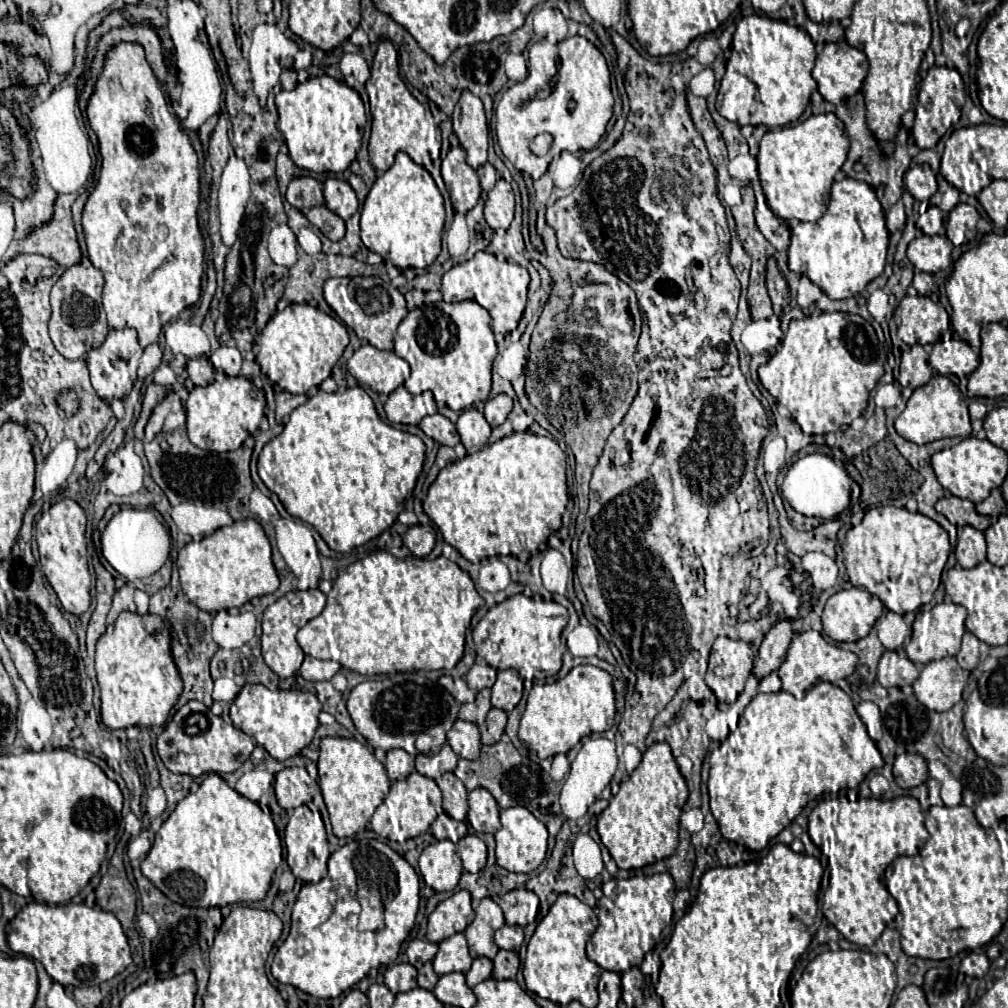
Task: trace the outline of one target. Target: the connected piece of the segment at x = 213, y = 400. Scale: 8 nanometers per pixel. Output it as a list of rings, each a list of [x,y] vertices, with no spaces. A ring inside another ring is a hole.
[[[224,377],[206,387],[194,387],[186,401],[186,429],[190,441],[206,451],[234,451],[252,435],[264,417],[266,399],[246,377]]]

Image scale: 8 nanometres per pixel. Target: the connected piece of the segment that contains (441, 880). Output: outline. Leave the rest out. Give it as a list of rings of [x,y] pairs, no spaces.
[[[436,841],[428,845],[422,851],[418,865],[424,883],[434,891],[454,891],[462,875],[462,861],[458,859],[452,841]]]

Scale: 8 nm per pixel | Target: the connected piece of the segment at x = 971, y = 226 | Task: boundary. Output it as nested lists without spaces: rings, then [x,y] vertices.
[[[958,203],[946,223],[946,237],[952,241],[952,245],[958,247],[970,239],[976,237],[976,223],[980,215],[972,205]]]

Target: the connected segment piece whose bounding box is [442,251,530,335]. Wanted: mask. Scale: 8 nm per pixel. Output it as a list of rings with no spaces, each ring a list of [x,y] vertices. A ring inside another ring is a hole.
[[[478,251],[470,261],[458,263],[442,277],[442,295],[448,303],[458,301],[476,301],[480,303],[492,317],[492,331],[496,335],[508,335],[518,327],[518,321],[526,307],[530,275],[524,267],[516,263],[500,263],[494,255]]]

